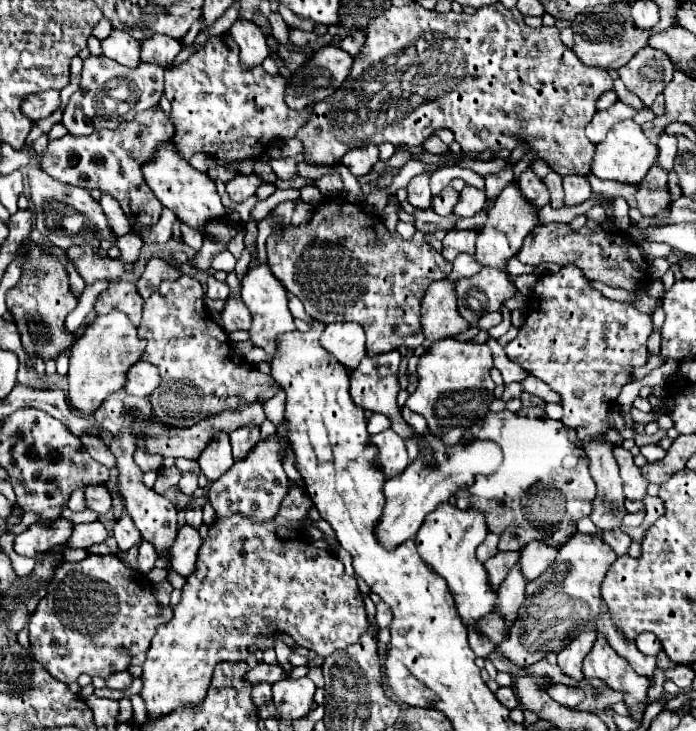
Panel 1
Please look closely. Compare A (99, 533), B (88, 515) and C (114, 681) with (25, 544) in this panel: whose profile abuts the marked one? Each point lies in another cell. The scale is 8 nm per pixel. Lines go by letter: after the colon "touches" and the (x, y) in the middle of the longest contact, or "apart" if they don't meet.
A: touches (70, 534)
B: touches (67, 519)
C: apart

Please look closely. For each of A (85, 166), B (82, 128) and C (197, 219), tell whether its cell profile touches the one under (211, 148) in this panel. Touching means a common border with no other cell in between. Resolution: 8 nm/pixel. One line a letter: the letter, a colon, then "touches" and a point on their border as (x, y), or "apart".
A: touches (173, 127)
B: touches (164, 81)
C: touches (178, 150)

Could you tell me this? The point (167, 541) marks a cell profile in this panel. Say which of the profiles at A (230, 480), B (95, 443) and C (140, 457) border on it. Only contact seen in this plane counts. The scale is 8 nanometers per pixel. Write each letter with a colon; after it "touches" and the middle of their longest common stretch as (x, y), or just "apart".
A: apart
B: touches (111, 454)
C: touches (136, 462)

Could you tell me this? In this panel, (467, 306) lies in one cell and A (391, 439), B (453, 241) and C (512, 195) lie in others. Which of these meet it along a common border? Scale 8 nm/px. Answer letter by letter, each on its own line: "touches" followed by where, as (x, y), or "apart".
A: apart
B: apart
C: touches (495, 267)

